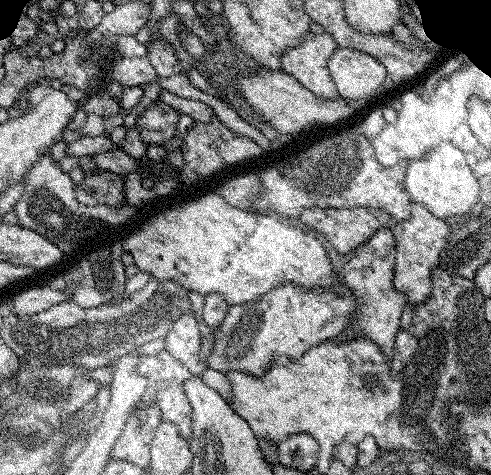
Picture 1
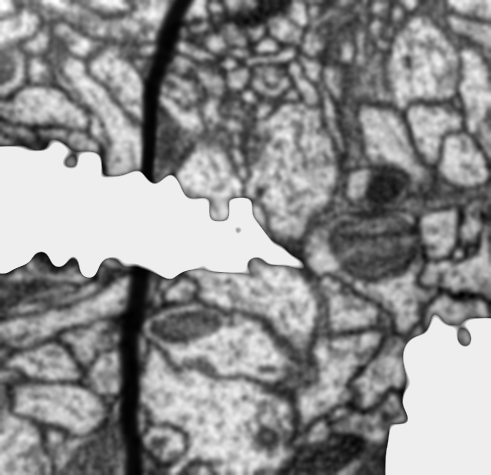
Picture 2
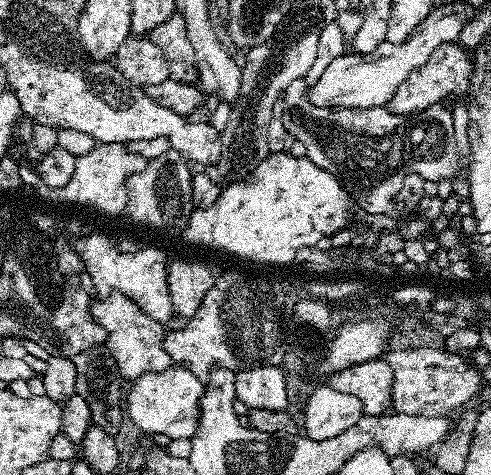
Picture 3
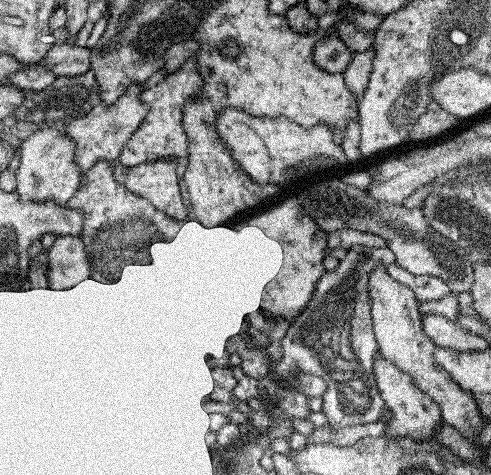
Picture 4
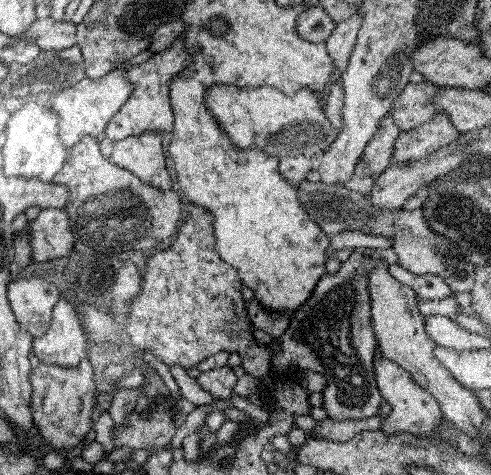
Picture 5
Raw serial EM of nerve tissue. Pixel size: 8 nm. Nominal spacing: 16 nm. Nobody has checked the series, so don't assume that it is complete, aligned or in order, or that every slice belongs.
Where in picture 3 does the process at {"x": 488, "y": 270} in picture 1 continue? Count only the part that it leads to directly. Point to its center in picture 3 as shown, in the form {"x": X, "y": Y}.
{"x": 59, "y": 380}

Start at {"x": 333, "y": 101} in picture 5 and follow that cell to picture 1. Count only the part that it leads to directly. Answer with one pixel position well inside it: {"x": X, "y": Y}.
{"x": 212, "y": 379}

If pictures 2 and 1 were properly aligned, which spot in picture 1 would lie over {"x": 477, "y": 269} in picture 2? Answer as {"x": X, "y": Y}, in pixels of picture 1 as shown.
{"x": 415, "y": 116}

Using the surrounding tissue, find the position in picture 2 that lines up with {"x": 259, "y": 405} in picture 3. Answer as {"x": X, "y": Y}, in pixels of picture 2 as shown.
{"x": 456, "y": 234}

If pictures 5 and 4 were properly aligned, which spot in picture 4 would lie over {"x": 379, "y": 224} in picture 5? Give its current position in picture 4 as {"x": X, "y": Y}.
{"x": 376, "y": 222}

